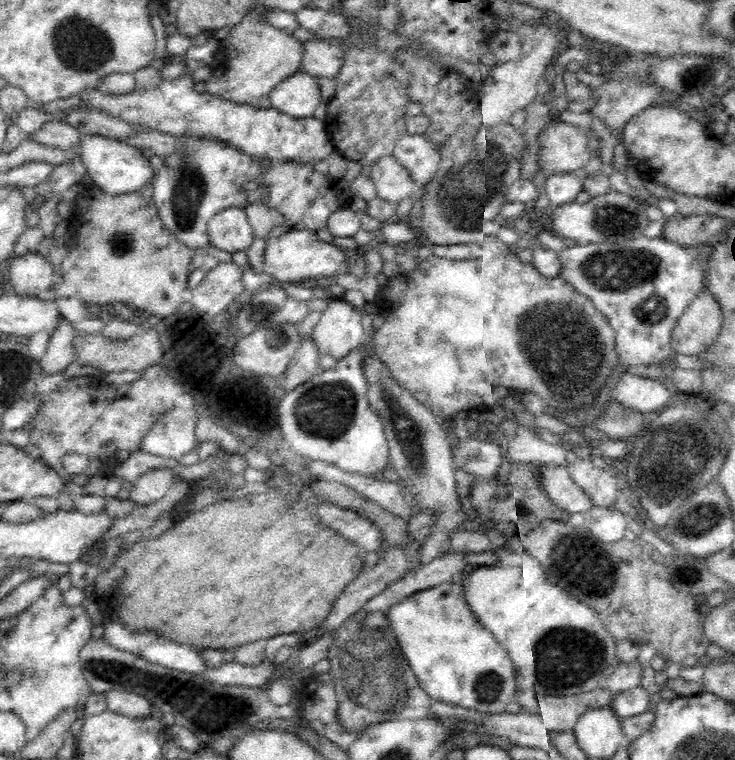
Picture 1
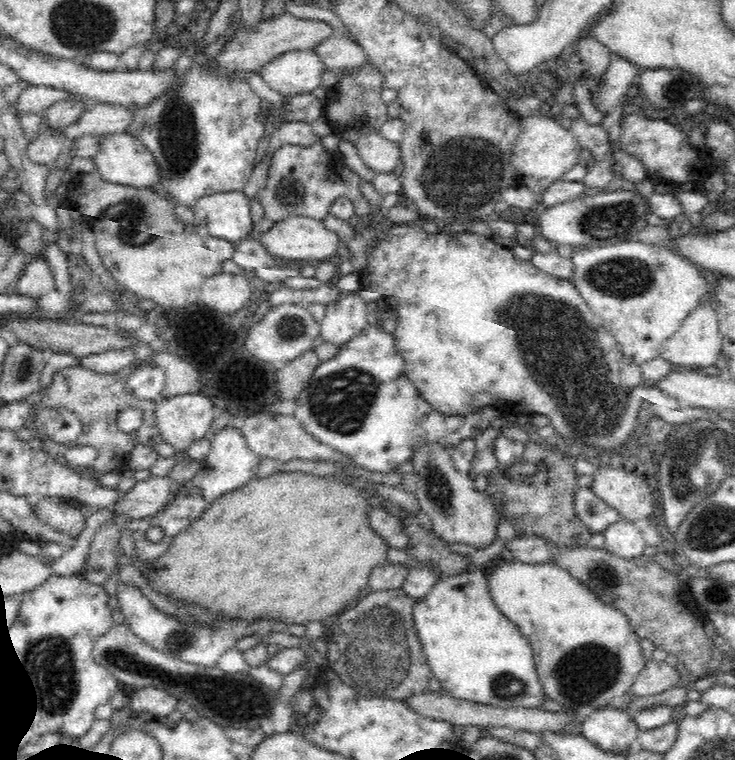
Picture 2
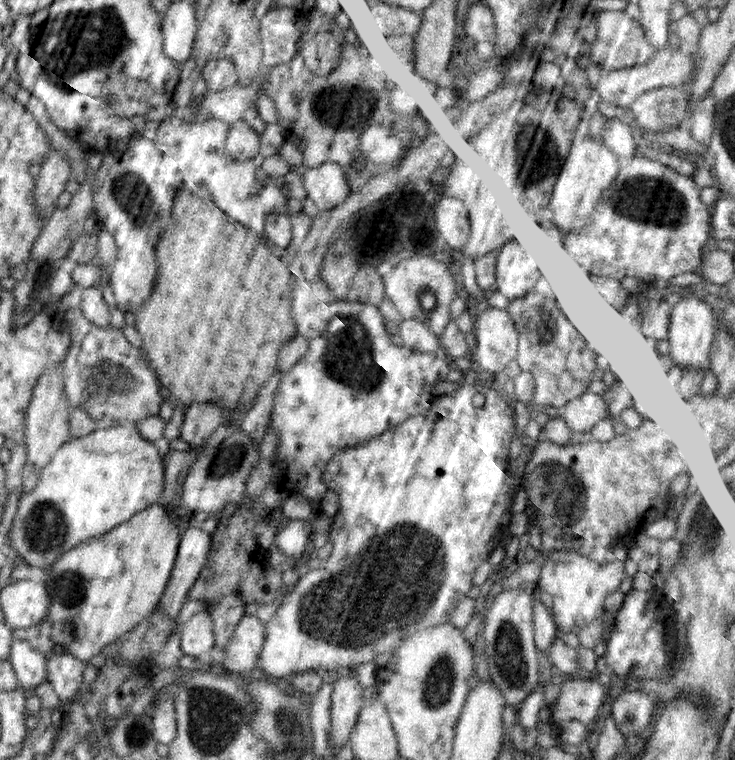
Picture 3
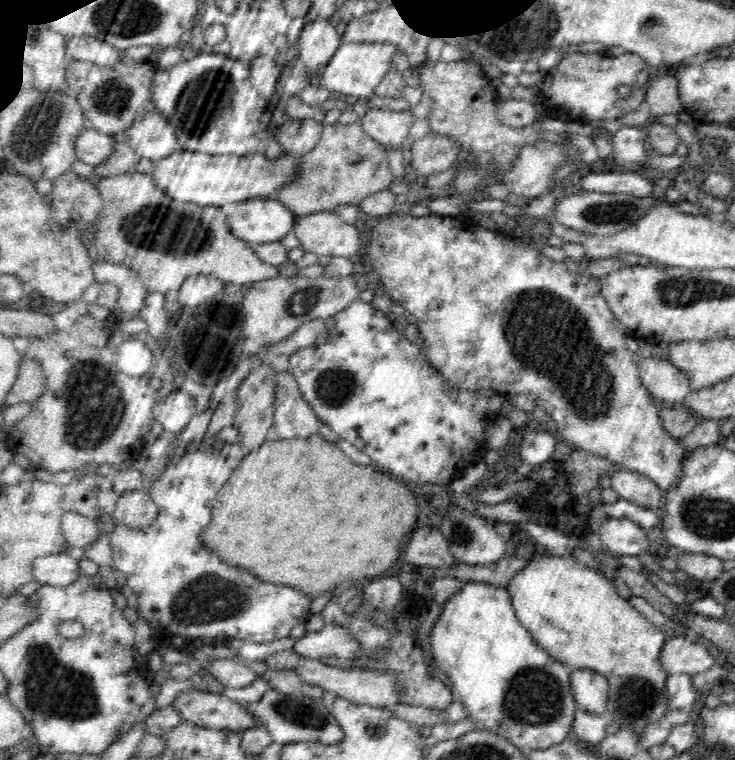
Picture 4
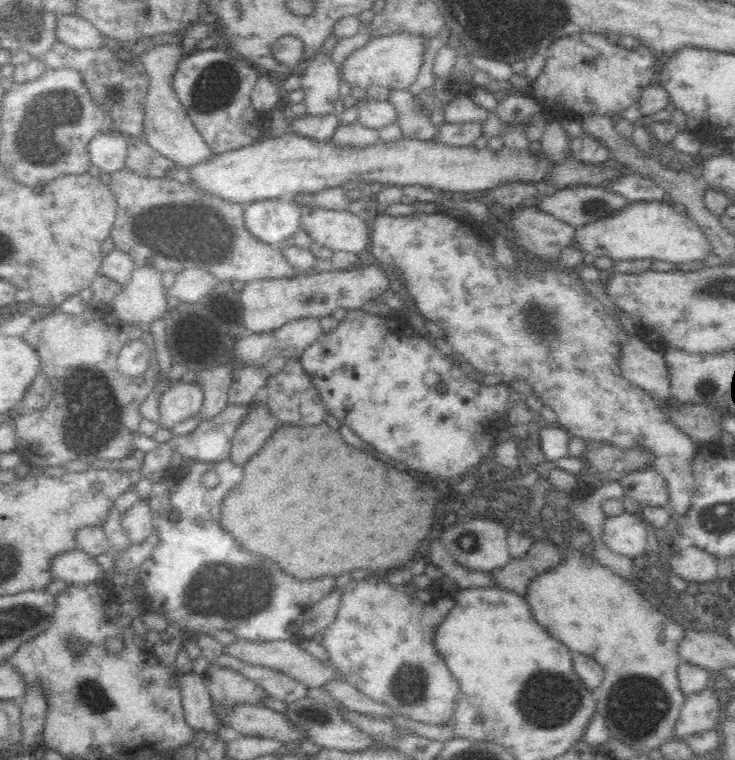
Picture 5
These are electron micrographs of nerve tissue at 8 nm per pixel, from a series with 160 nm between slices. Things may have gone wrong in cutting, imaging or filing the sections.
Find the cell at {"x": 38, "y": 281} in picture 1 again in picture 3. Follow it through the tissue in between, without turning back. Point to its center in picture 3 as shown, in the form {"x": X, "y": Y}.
{"x": 478, "y": 24}

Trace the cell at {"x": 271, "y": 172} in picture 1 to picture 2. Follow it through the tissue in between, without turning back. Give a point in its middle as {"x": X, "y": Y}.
{"x": 303, "y": 181}

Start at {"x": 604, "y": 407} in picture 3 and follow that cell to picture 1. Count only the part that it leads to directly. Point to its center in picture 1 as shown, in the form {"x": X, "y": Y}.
{"x": 392, "y": 181}

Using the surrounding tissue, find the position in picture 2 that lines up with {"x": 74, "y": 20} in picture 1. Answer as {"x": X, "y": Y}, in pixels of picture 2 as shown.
{"x": 62, "y": 5}

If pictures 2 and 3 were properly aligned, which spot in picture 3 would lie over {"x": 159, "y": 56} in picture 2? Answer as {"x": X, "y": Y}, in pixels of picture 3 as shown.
{"x": 706, "y": 181}

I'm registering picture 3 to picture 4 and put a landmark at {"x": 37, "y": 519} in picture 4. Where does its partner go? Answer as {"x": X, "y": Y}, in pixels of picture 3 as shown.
{"x": 229, "y": 44}

